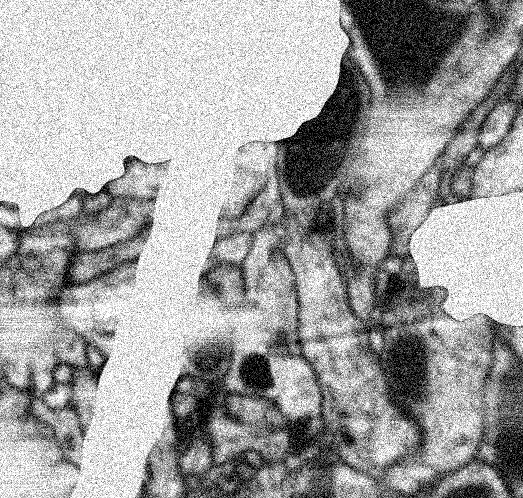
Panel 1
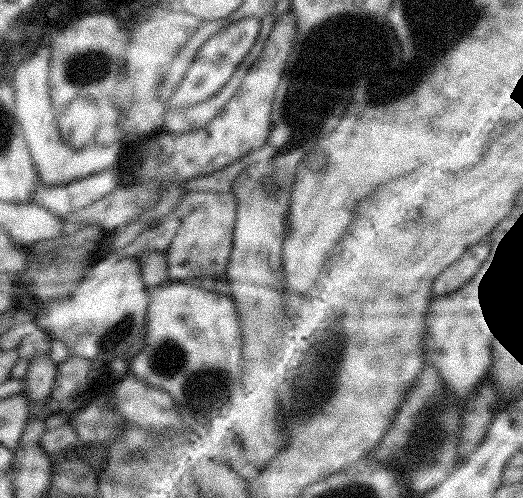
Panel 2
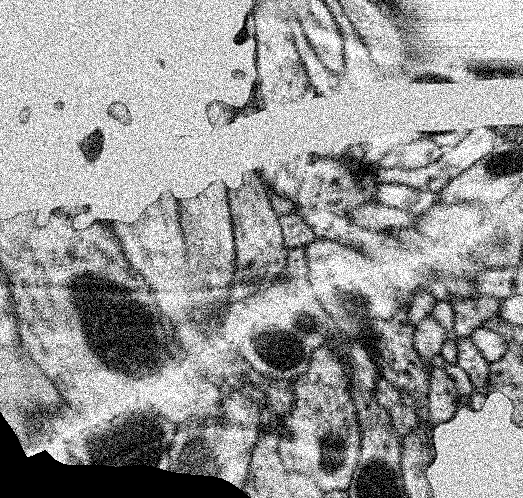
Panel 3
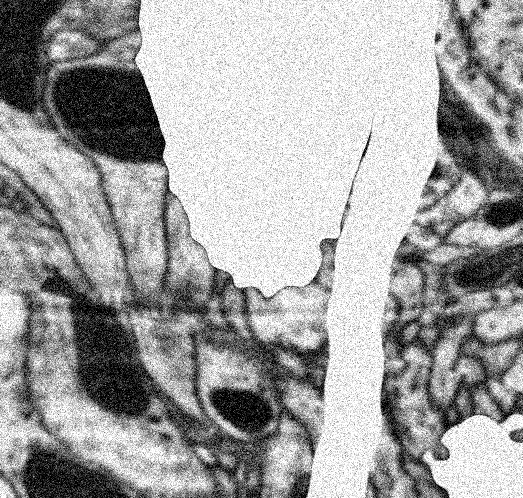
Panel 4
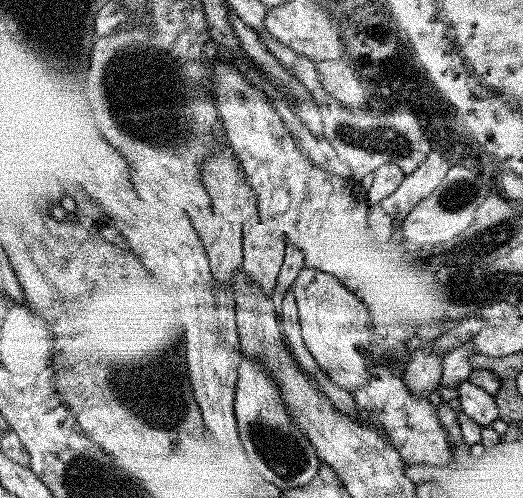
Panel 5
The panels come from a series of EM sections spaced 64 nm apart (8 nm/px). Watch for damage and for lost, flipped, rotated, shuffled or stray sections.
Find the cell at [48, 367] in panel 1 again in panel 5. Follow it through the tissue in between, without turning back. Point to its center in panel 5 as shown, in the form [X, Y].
[477, 403]

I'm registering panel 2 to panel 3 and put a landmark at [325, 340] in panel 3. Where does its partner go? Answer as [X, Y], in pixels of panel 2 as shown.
[153, 381]

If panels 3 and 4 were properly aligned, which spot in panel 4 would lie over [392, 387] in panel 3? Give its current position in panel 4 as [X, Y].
[410, 456]

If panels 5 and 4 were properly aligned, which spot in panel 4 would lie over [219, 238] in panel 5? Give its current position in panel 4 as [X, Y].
[139, 226]

